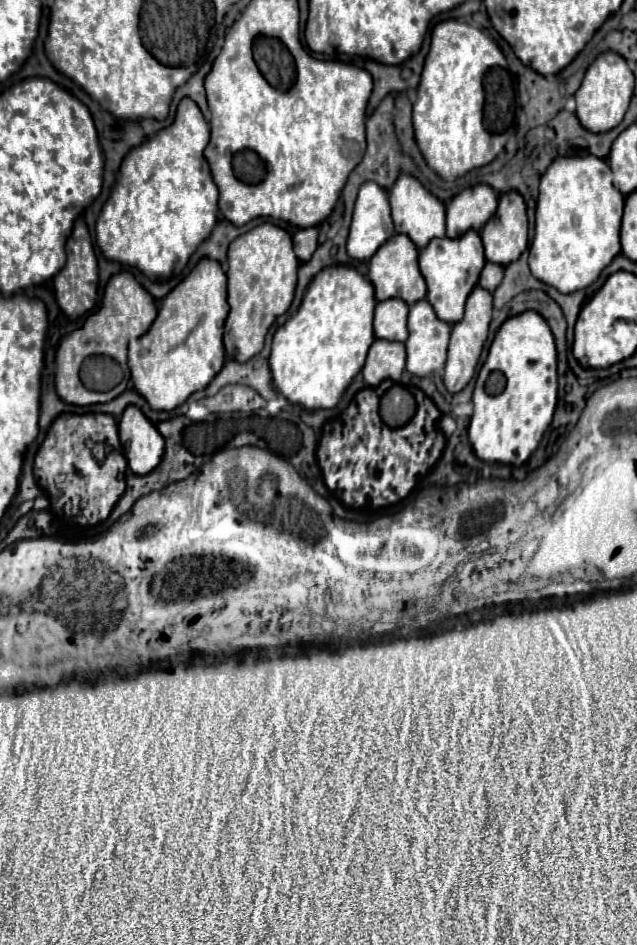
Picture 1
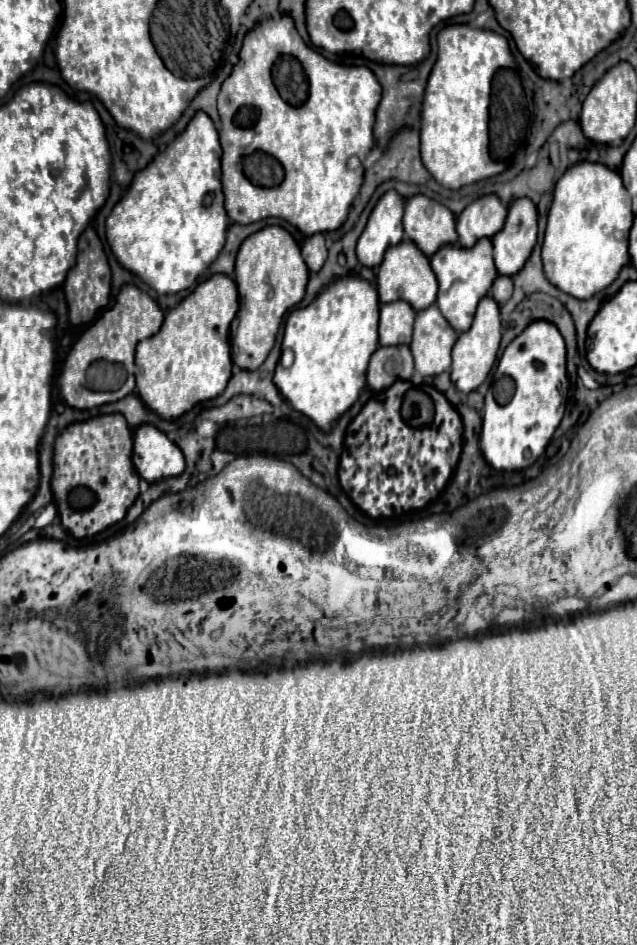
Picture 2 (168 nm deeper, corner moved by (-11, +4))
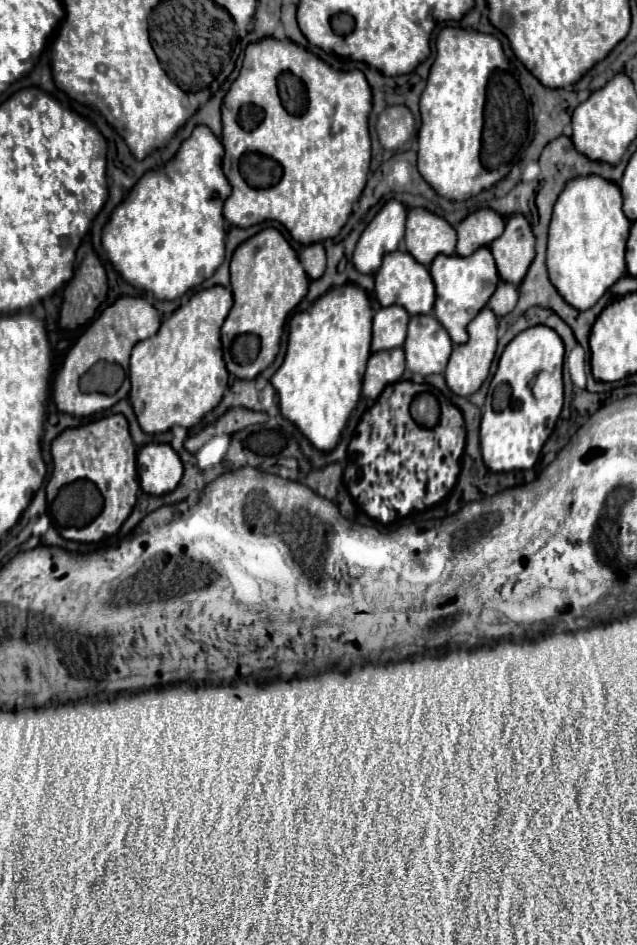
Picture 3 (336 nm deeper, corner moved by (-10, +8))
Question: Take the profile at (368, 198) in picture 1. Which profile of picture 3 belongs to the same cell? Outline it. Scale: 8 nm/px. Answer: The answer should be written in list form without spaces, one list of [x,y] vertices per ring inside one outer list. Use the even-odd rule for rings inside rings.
[[[389,200],[369,222],[353,252],[353,266],[361,274],[375,274],[383,254],[399,248],[405,234],[405,216],[407,208],[397,200]]]

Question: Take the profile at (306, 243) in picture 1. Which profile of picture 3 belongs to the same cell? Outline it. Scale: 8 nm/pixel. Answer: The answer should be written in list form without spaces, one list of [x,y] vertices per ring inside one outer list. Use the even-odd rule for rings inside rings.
[[[317,242],[317,244],[305,246],[299,260],[301,260],[301,264],[307,270],[307,276],[311,280],[323,276],[323,270],[325,270],[325,248],[323,248],[323,244]]]

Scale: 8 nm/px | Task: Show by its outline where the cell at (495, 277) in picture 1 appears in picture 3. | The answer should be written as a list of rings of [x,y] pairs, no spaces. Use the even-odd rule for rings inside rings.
[[[499,282],[495,294],[491,296],[489,304],[487,304],[495,316],[505,316],[509,314],[515,306],[517,306],[517,288],[513,284],[507,284],[507,282]]]

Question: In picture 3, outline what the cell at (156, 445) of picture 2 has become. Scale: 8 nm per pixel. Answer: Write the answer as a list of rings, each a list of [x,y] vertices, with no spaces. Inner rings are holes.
[[[147,444],[139,448],[137,470],[143,492],[151,496],[173,492],[183,476],[183,464],[169,444]]]

